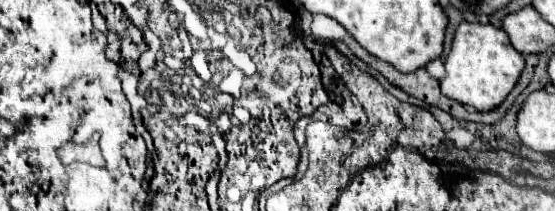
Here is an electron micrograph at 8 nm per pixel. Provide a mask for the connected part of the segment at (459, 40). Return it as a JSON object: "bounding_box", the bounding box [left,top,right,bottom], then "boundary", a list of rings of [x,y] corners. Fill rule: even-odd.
{"bounding_box":[440,21,524,111],"boundary":[[[462,21],[454,31],[452,49],[444,61],[444,69],[446,77],[440,81],[440,89],[446,97],[478,111],[490,111],[498,107],[516,85],[524,69],[524,57],[510,45],[508,35],[502,29],[490,23]]]}

